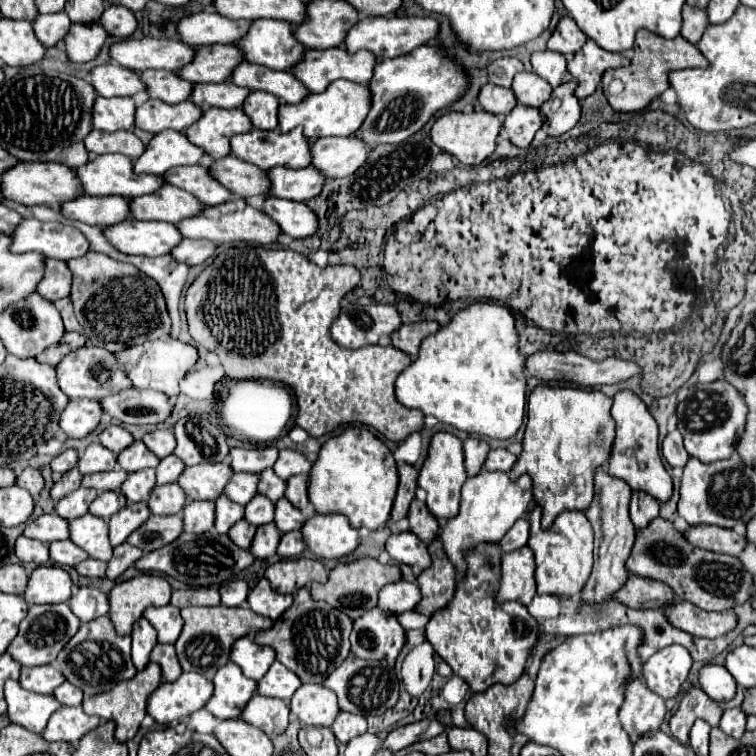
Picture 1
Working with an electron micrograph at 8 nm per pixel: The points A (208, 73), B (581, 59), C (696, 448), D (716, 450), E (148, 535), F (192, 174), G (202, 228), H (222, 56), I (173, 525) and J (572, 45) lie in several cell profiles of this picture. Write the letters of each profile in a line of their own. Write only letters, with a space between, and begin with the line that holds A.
A H
B
C D
E I
F
G
J

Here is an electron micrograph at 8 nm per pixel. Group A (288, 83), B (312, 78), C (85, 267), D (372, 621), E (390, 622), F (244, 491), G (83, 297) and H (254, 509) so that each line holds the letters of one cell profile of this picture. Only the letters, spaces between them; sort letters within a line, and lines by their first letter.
A
B
C G
D E
F
H

